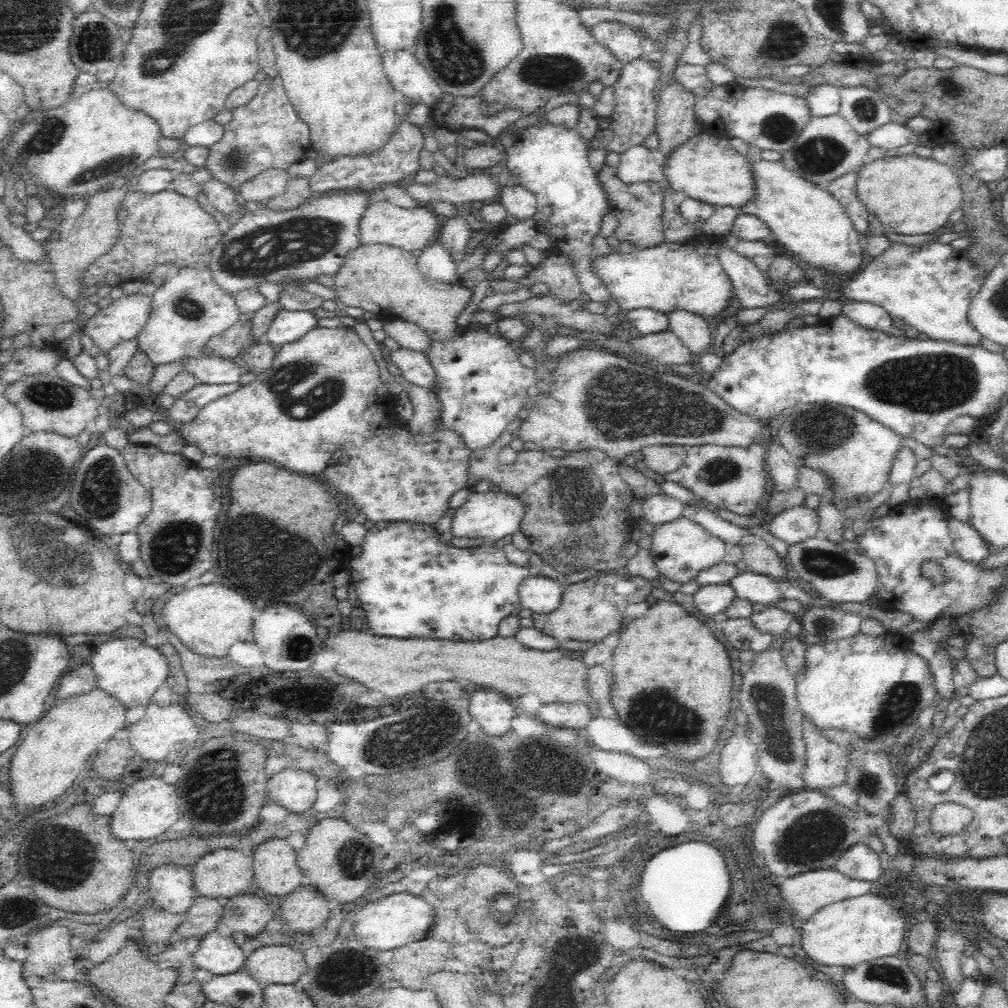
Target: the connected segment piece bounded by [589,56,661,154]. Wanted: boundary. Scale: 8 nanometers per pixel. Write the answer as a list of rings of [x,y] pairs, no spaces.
[[[639,57],[623,63],[620,80],[613,86],[616,108],[610,118],[597,118],[598,130],[590,148],[603,148],[607,152],[622,154],[627,148],[643,143],[652,132],[655,132],[657,103],[654,101],[654,88],[660,78],[660,70],[654,68],[651,62]]]

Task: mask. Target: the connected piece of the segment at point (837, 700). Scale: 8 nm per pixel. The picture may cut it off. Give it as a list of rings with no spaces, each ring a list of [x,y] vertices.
[[[860,632],[852,638],[824,640],[821,644],[809,644],[806,647],[806,668],[802,674],[794,676],[794,679],[800,709],[810,715],[810,720],[816,728],[839,728],[871,740],[879,736],[892,739],[899,736],[903,725],[917,722],[918,715],[926,707],[935,704],[937,688],[928,661],[916,651],[912,651],[912,642],[908,637],[900,641],[896,637],[896,644],[891,644],[896,635],[897,632],[884,632],[879,636]]]

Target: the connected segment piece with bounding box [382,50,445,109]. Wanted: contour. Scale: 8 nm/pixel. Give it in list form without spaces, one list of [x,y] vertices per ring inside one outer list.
[[[409,51],[382,54],[384,72],[406,102],[422,102],[433,109],[445,92],[432,80],[424,65]]]

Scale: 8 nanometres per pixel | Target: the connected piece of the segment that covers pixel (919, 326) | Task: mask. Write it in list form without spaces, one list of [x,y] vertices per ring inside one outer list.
[[[892,243],[881,256],[874,259],[856,277],[840,288],[849,300],[871,302],[884,308],[892,318],[902,319],[918,333],[930,339],[959,344],[982,346],[982,334],[968,319],[974,299],[987,278],[987,270],[975,264],[967,250],[956,250],[950,244]]]

